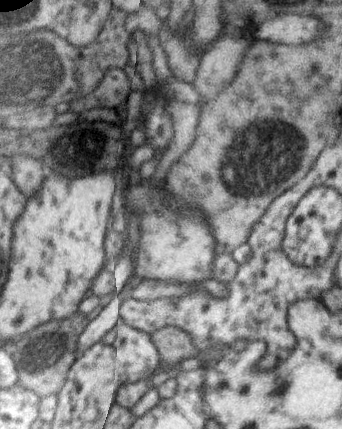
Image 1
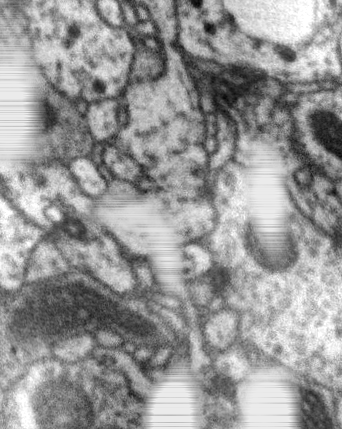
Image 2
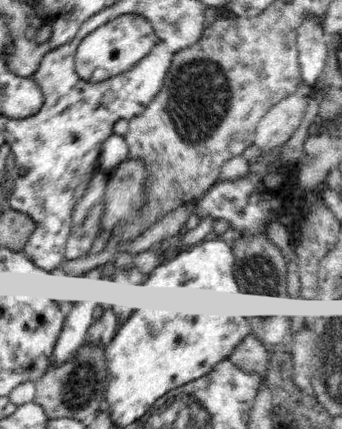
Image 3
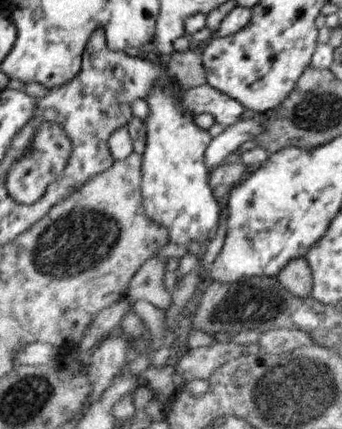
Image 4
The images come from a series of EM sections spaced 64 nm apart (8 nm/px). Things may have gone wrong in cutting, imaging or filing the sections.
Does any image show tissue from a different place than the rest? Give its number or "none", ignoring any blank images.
none

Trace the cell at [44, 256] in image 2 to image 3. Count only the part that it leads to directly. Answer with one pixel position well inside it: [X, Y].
[251, 358]

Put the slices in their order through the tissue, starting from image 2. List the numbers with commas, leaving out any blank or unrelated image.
2, 4, 1, 3

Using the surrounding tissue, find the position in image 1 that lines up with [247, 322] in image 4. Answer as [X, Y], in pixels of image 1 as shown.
[75, 130]

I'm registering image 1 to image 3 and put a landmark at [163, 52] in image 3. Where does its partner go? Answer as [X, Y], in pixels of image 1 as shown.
[307, 185]

